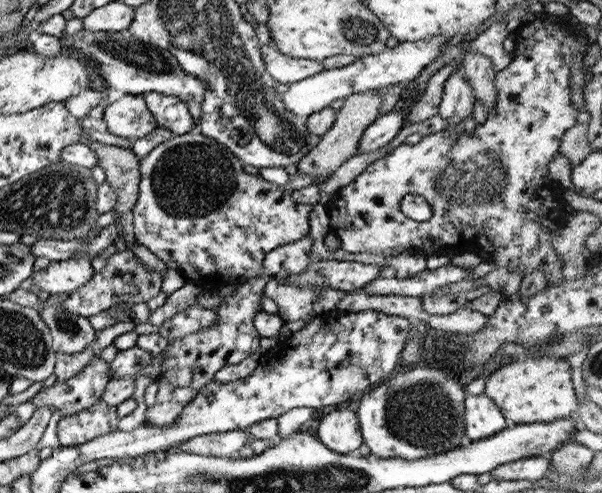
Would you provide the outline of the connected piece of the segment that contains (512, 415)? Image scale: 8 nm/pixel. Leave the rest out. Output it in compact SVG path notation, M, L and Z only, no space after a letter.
M530 356L529 358L511 359L510 363L505 364L498 368L498 371L491 373L487 379L485 379L484 394L490 400L492 400L496 407L500 410L500 413L505 417L509 424L527 424L527 423L548 423L550 421L571 417L577 409L576 396L574 396L574 389L572 388L572 382L570 381L570 364L568 364L566 359L560 359L557 357L550 356Z

